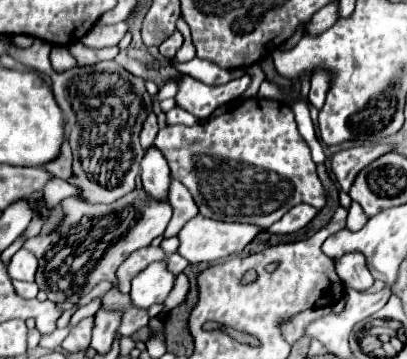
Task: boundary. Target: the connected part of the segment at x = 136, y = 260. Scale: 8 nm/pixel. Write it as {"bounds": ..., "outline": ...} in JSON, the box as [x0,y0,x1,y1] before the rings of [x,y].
{"bounds":[113,241,167,293],"outline":[[[157,241],[151,243],[149,247],[143,247],[143,249],[133,251],[133,253],[121,263],[121,267],[117,269],[117,285],[113,285],[113,287],[117,287],[121,293],[129,293],[129,281],[131,281],[131,277],[133,277],[139,269],[145,269],[145,265],[149,265],[149,263],[153,263],[153,261],[157,261],[157,259],[165,259],[165,257],[167,257],[167,255],[161,251],[161,247],[159,247]]]}

